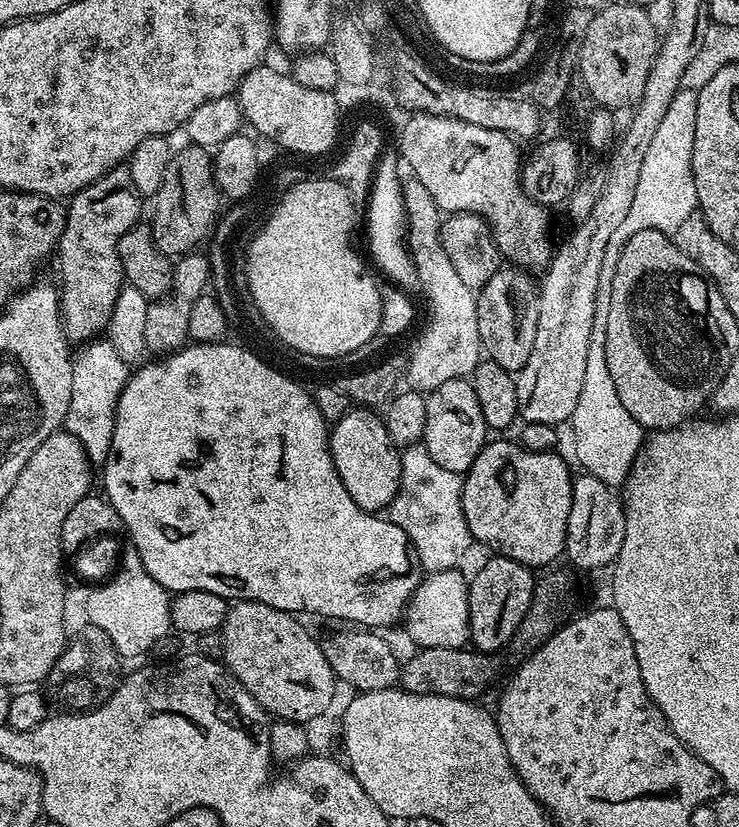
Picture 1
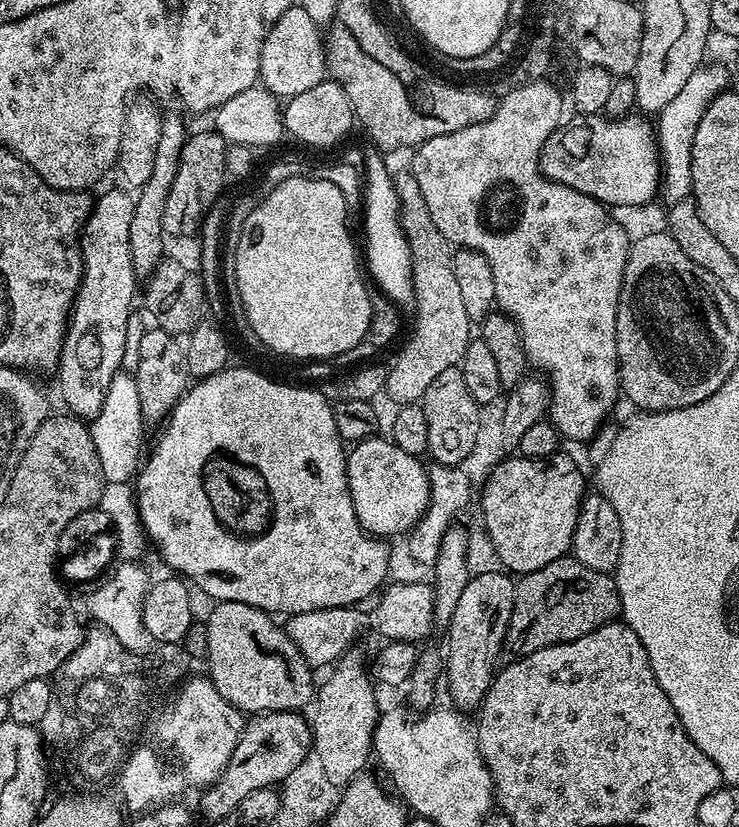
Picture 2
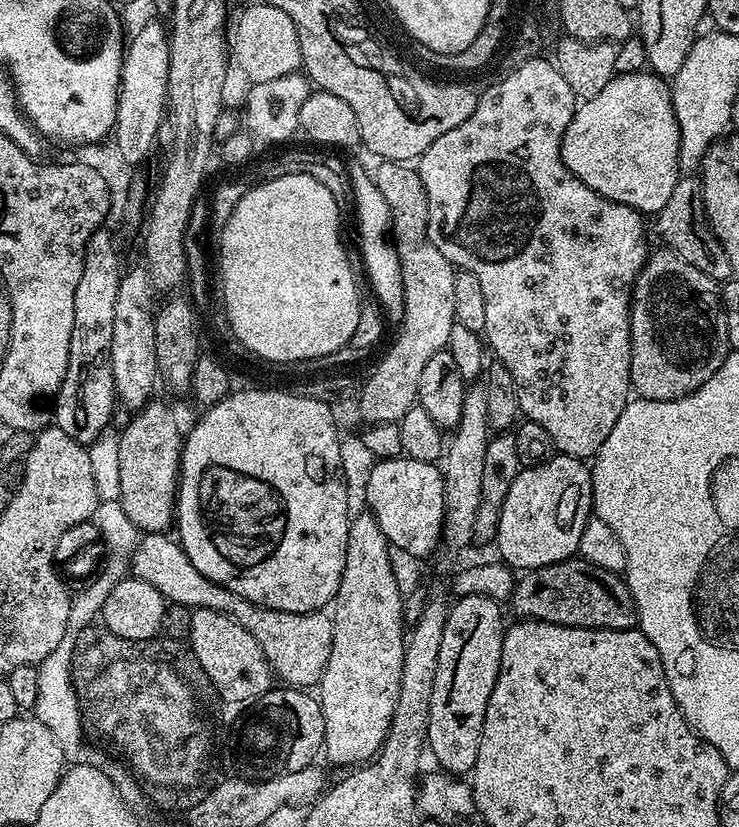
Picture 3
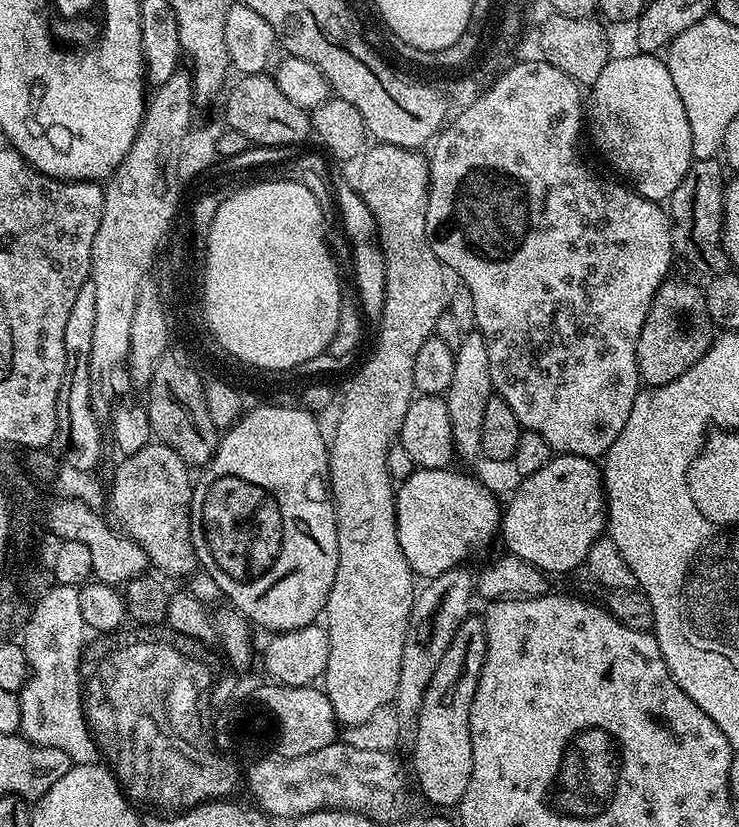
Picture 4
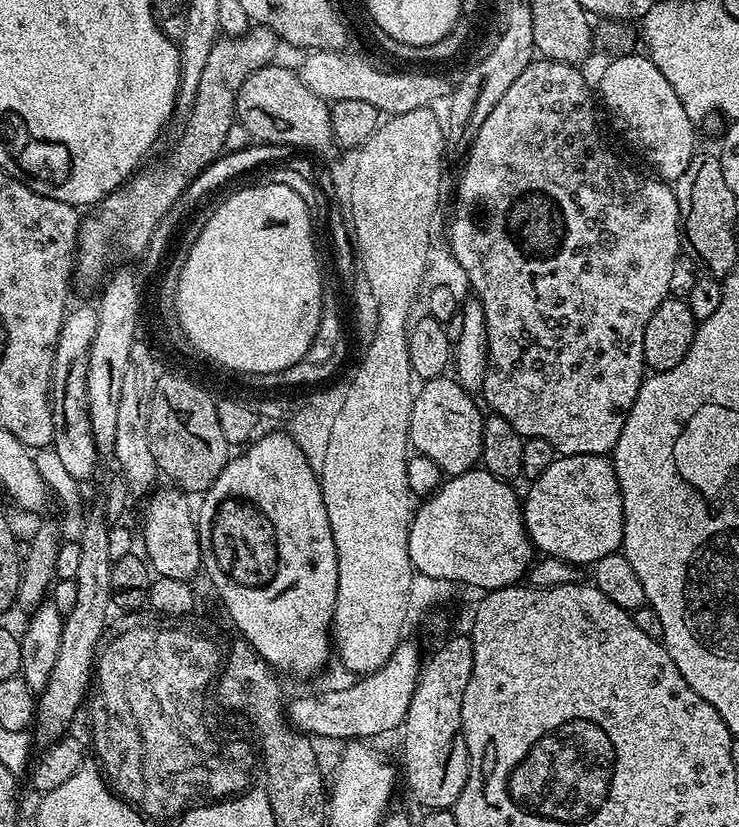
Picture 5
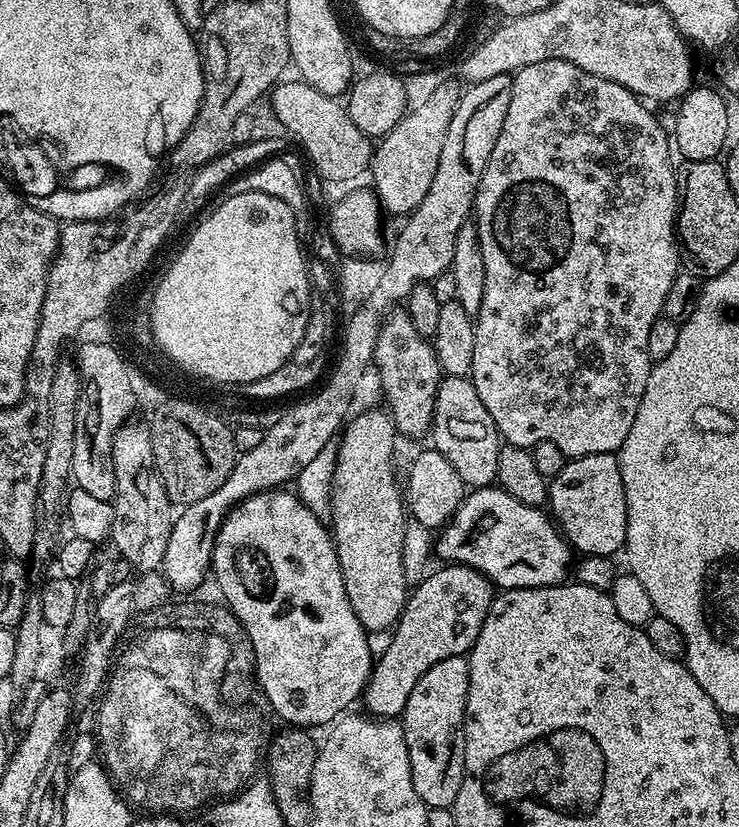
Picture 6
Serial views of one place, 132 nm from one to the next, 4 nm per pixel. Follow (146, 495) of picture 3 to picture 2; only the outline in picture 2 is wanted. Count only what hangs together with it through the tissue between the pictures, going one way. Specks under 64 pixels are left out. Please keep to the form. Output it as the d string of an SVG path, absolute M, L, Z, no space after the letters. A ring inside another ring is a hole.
M149 327L149 332L140 336L140 345L136 348L136 369L134 375L138 386L138 398L142 408L145 425L159 425L167 420L172 407L190 387L190 377L186 366L185 345L172 333L161 328Z

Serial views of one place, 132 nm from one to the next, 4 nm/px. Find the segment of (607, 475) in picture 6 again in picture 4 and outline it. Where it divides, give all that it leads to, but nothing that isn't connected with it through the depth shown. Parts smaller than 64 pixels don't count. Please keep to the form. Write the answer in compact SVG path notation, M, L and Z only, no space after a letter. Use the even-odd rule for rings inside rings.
M556 454L538 474L530 474L519 481L512 501L502 512L502 540L511 555L538 566L546 574L572 572L583 565L590 554L590 546L606 532L606 501L604 477L595 459L587 456Z

